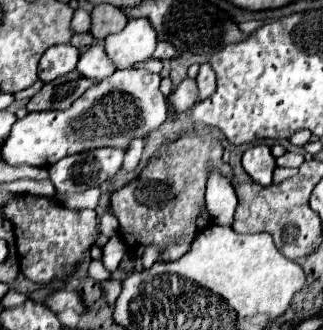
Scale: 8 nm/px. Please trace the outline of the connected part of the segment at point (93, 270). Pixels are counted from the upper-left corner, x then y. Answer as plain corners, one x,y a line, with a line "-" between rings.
93,260
93,262
91,262
91,266
89,266
89,276
91,276
91,278
95,278
95,280
99,280
99,282
103,282
103,280
109,280
109,278
111,278
109,270
107,270
99,260

